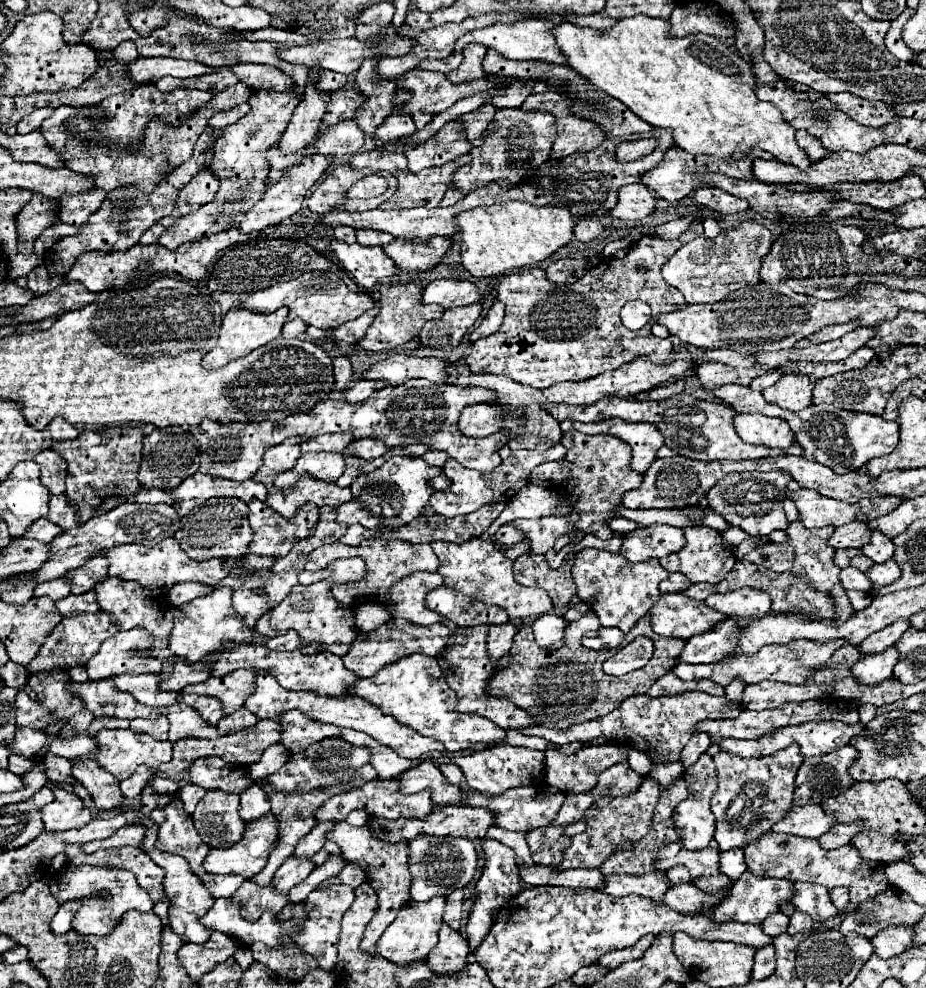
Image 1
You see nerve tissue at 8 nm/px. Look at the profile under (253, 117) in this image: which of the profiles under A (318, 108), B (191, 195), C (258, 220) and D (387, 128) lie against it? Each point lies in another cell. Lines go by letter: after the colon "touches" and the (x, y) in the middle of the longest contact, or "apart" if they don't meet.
A: touches (290, 118)
B: touches (216, 191)
C: touches (253, 206)
D: apart

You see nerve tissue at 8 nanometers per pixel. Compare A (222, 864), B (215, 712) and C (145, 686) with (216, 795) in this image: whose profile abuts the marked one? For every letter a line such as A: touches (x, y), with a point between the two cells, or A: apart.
A: touches (231, 844)
B: apart
C: apart

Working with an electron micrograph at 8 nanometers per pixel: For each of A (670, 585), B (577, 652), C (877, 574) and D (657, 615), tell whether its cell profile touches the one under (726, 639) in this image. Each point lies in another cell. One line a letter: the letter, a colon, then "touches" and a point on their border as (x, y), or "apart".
A: apart
B: touches (681, 650)
C: apart
D: touches (705, 631)

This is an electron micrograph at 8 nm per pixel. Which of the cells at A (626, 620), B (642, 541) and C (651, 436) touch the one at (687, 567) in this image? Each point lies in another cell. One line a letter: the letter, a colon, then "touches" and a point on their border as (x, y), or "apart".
A: touches (663, 568)
B: touches (680, 549)
C: apart

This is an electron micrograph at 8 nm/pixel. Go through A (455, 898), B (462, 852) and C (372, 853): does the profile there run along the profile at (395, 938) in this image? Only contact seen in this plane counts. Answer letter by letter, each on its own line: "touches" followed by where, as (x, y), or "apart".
A: touches (443, 910)
B: touches (430, 899)
C: touches (388, 925)

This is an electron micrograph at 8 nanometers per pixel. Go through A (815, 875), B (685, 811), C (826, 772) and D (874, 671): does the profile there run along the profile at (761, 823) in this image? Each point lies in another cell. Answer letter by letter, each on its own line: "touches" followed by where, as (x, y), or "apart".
A: touches (756, 839)
B: touches (712, 797)
C: touches (794, 783)
D: apart

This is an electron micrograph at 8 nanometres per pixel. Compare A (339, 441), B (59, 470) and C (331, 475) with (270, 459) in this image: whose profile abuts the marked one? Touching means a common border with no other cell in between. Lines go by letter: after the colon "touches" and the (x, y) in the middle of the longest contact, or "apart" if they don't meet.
A: touches (299, 445)
B: apart
C: touches (287, 470)

